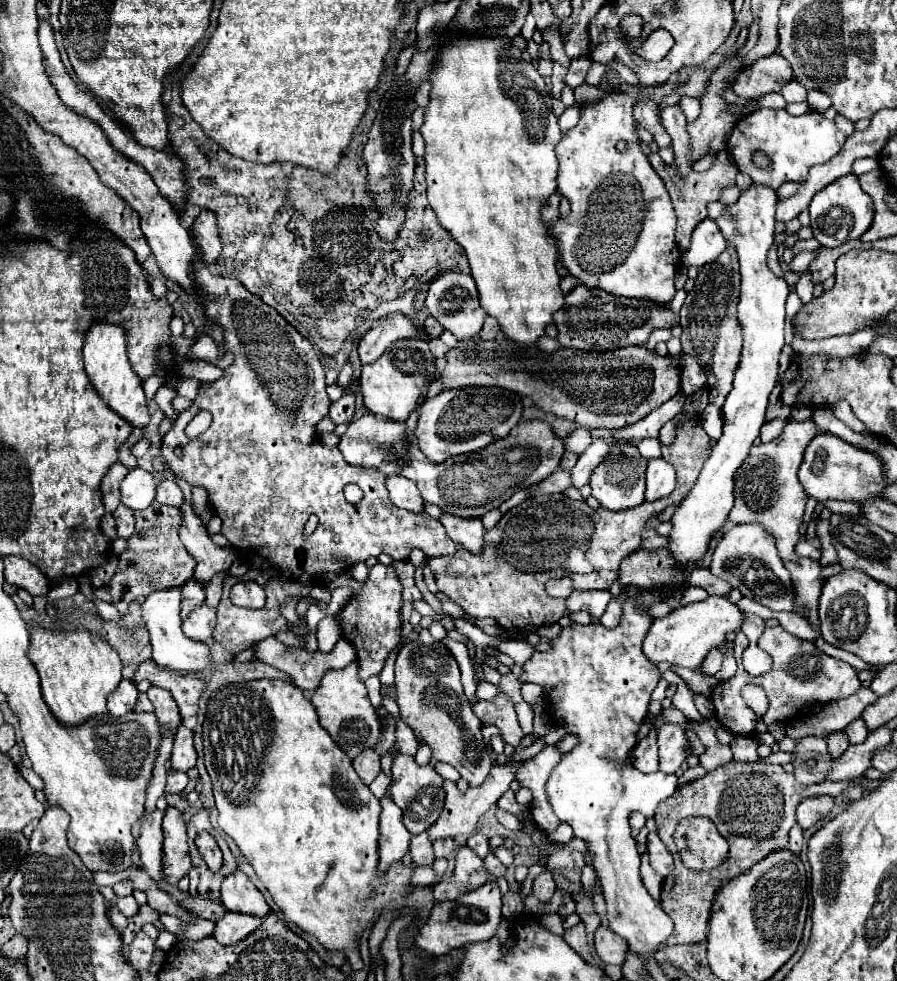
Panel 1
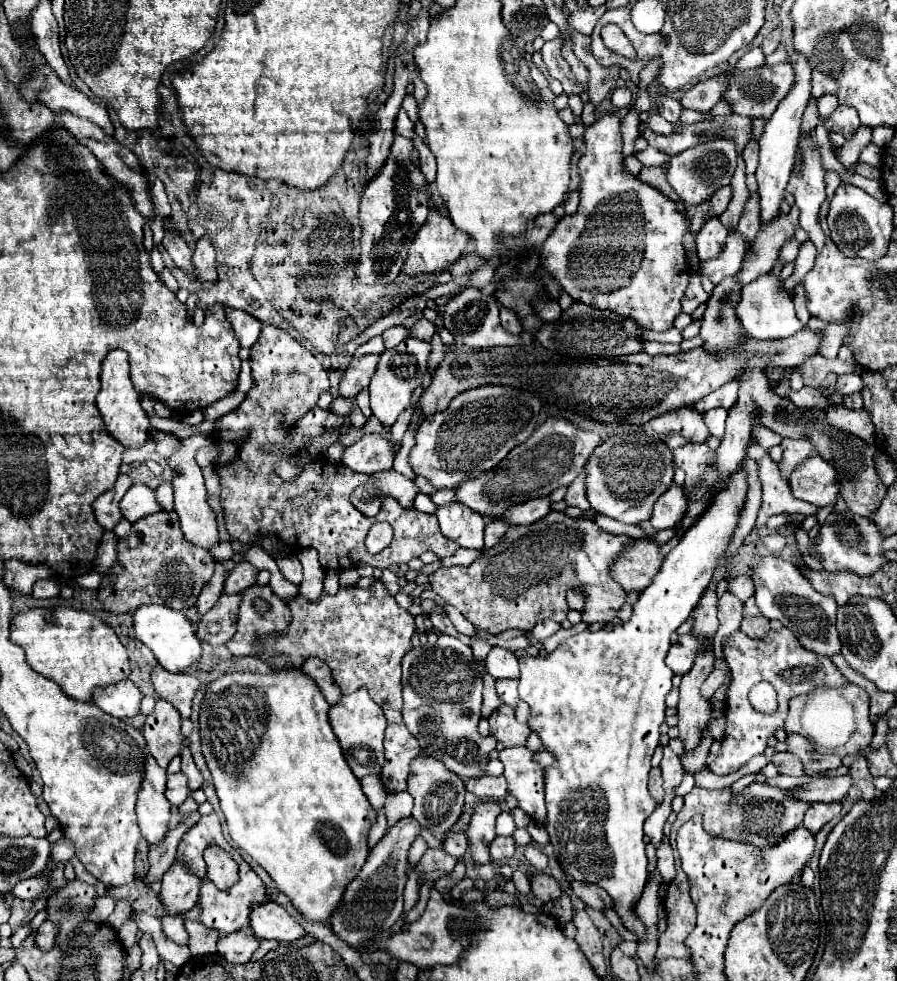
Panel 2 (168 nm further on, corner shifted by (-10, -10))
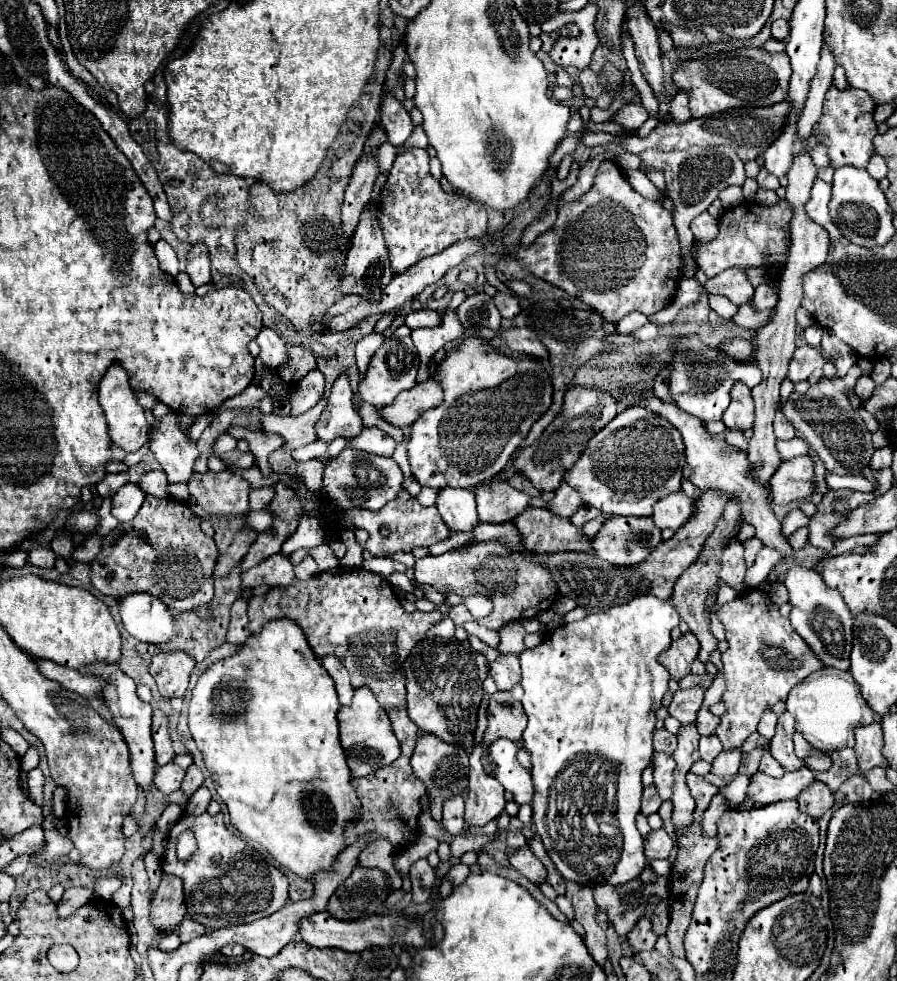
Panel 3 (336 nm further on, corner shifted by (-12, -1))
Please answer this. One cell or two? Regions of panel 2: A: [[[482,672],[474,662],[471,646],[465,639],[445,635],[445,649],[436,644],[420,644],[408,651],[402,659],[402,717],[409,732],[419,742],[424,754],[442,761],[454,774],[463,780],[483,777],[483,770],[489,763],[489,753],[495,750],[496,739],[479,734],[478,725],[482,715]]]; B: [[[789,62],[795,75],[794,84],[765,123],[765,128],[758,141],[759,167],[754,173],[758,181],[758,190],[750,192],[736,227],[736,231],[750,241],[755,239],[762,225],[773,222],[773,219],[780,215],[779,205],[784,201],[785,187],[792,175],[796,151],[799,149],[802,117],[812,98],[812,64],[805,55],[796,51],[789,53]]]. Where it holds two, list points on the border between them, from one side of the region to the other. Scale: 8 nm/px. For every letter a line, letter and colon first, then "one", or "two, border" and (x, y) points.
A: one
B: two, border (757, 191), (759, 217), (763, 224)

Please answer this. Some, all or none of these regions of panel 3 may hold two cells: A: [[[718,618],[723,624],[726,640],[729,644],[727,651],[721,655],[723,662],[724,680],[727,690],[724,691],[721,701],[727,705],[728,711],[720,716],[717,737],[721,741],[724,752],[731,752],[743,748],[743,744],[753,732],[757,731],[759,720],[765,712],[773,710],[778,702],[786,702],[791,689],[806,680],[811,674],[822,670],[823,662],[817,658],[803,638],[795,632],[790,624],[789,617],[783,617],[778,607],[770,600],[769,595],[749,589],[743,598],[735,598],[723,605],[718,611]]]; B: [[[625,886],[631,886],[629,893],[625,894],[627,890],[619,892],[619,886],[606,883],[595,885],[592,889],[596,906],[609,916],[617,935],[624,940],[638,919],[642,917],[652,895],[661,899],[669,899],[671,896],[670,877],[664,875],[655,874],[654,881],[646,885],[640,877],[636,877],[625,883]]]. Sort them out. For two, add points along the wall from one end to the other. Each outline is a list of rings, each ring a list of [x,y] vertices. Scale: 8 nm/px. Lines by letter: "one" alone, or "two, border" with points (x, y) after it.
A: one
B: one

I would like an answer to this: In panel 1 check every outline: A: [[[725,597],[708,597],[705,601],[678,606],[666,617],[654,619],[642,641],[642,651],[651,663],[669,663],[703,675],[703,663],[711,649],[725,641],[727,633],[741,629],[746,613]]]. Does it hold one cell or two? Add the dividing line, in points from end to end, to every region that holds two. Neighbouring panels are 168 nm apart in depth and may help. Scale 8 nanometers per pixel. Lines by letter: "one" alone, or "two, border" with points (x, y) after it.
A: one

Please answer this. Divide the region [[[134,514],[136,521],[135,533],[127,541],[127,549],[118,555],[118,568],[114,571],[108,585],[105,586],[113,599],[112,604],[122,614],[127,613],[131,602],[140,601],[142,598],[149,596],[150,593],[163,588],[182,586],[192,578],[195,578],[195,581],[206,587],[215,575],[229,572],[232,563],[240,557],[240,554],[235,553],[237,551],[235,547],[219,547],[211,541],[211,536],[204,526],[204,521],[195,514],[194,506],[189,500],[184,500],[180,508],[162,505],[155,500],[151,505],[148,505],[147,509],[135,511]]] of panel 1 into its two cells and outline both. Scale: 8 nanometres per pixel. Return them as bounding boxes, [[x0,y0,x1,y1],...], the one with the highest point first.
[[107,501,195,613],[179,500,240,587]]

